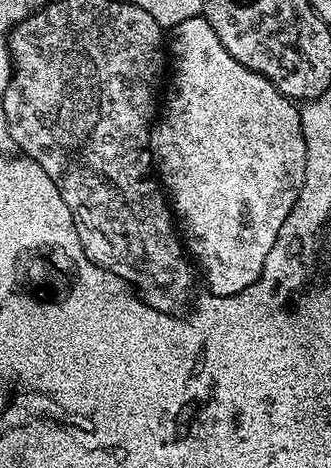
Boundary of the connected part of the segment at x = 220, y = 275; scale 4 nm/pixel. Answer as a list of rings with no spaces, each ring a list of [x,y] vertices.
[[[204,16],[189,18],[172,27],[168,34],[168,54],[172,59],[172,74],[174,79],[169,79],[170,99],[165,99],[164,109],[157,119],[156,125],[150,131],[150,149],[153,157],[162,161],[162,174],[160,182],[168,195],[168,201],[172,207],[172,213],[184,235],[184,246],[187,251],[194,253],[193,261],[206,269],[206,282],[211,291],[229,292],[238,294],[244,288],[251,286],[260,276],[264,268],[264,260],[268,260],[268,252],[272,252],[272,244],[276,244],[276,236],[280,236],[280,228],[284,228],[284,220],[288,220],[288,212],[298,199],[298,193],[302,191],[304,184],[304,172],[306,171],[306,141],[302,131],[302,116],[299,107],[289,98],[285,98],[269,80],[255,70],[249,70],[244,64],[240,64],[220,44],[220,36],[208,24]]]

